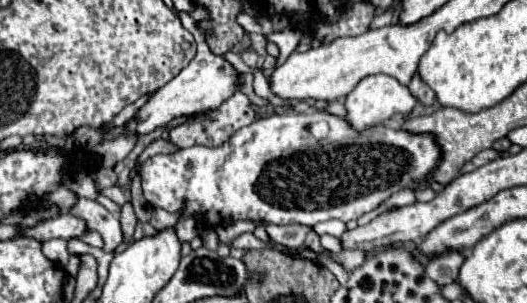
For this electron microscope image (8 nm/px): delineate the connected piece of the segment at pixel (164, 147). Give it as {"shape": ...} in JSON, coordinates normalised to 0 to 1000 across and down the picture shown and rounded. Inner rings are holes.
{"shape":[[[294,462],[294,469],[287,469],[268,508],[264,508],[264,521],[260,521],[260,541],[256,541],[256,554],[249,561],[249,574],[245,574],[245,587],[252,594],[256,581],[260,581],[260,561],[268,554],[268,541],[279,528],[279,521],[287,521],[287,515],[294,515],[294,508],[324,508],[324,502],[336,502],[340,488],[332,488],[321,462]]]}

